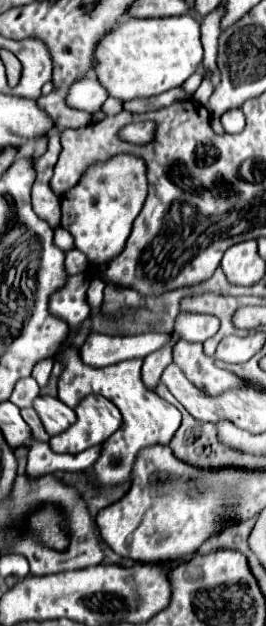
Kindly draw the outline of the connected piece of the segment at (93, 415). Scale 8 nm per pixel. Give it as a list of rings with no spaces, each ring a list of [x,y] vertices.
[[[88,395],[76,407],[78,421],[60,435],[50,439],[56,453],[82,453],[84,449],[104,443],[120,427],[120,411],[102,395]]]

